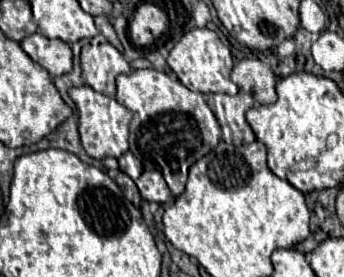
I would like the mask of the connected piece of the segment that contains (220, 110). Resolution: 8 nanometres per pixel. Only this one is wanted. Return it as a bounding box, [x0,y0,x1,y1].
[206,91,256,146]

